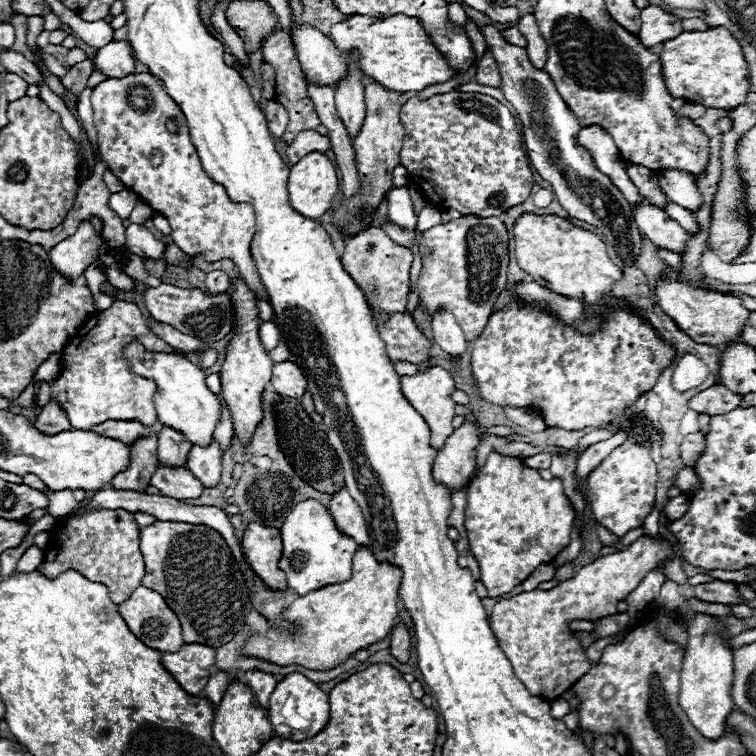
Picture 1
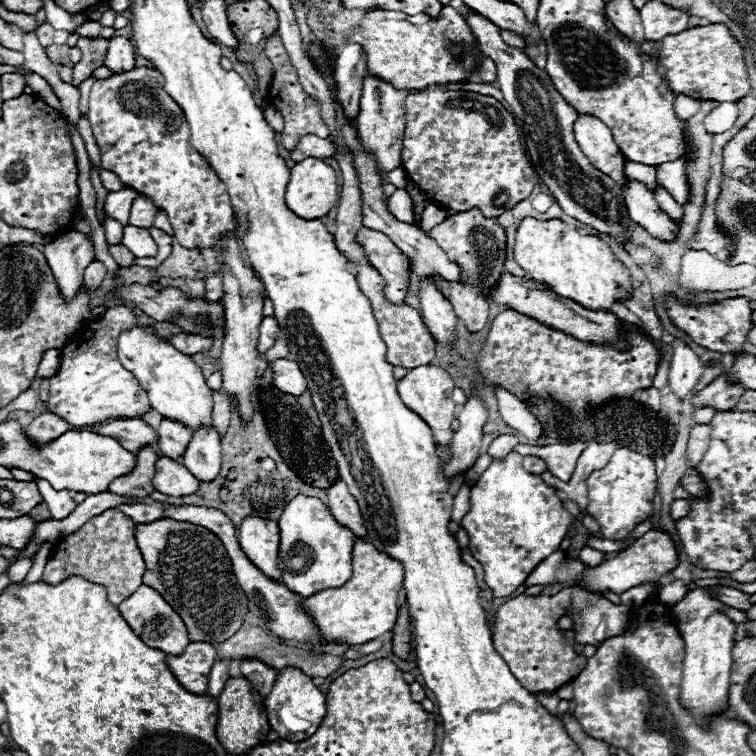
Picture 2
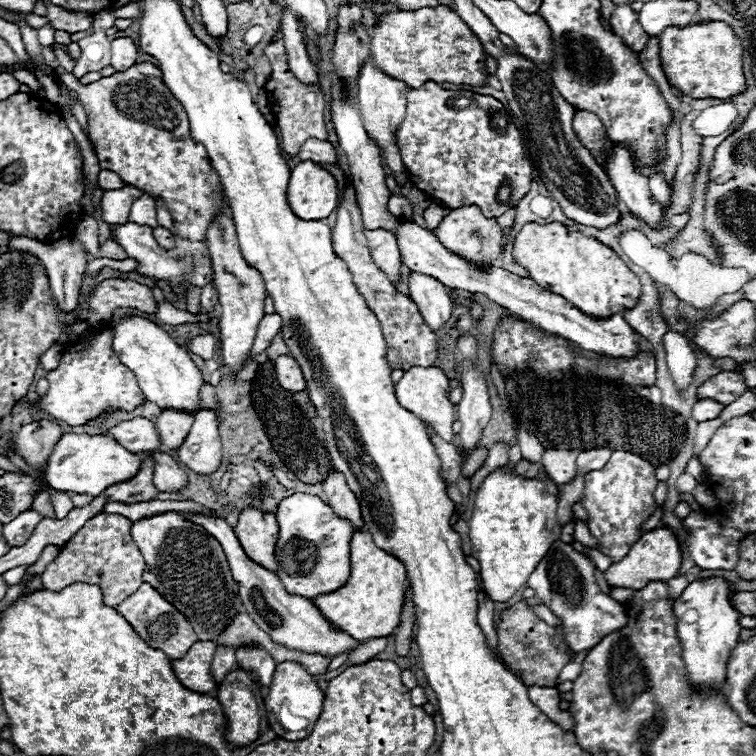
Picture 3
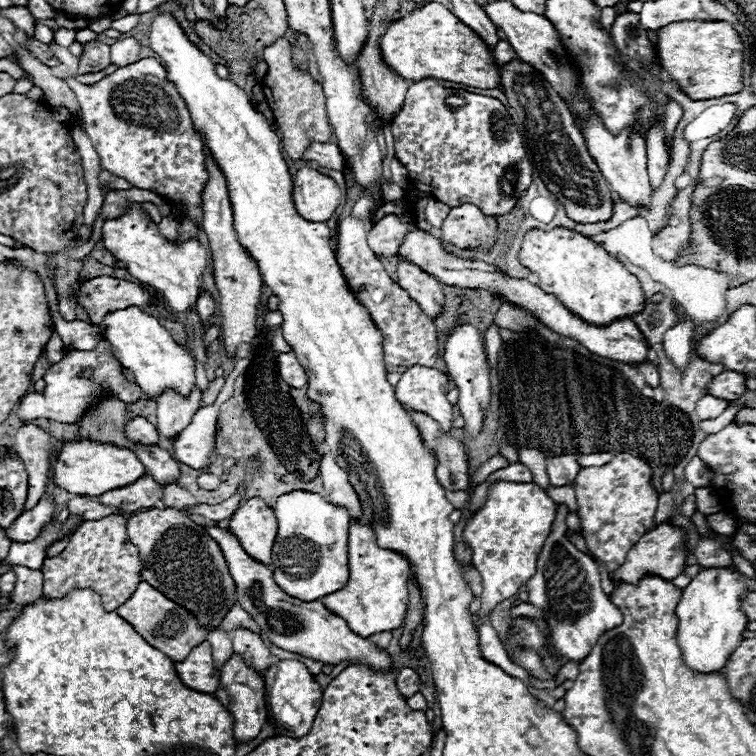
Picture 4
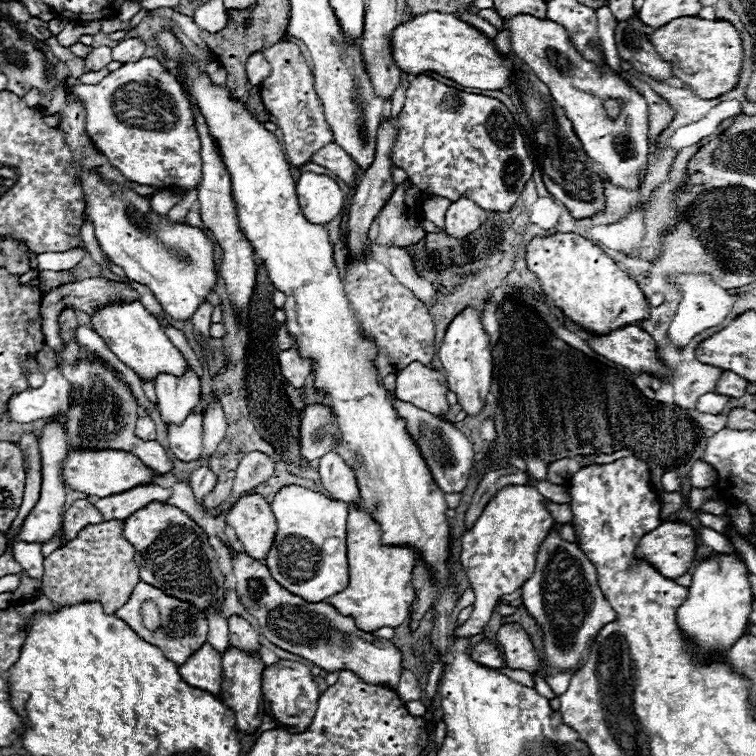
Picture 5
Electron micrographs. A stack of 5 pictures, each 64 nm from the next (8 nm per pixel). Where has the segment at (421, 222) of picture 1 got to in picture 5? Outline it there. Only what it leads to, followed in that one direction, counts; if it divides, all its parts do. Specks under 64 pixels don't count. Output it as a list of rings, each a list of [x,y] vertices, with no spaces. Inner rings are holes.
[[[428,196],[424,200],[424,218],[434,222],[438,228],[444,228],[444,214],[450,206],[450,200],[448,198],[442,198],[442,196]]]

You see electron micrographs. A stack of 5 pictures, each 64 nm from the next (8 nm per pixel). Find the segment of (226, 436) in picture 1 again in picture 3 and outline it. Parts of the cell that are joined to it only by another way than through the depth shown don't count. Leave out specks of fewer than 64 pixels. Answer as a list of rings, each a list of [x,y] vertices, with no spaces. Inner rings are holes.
[[[204,382],[202,388],[200,388],[200,394],[202,394],[204,406],[206,406],[206,408],[214,408],[214,410],[218,412],[218,402],[214,400],[214,386],[208,384],[208,382]]]

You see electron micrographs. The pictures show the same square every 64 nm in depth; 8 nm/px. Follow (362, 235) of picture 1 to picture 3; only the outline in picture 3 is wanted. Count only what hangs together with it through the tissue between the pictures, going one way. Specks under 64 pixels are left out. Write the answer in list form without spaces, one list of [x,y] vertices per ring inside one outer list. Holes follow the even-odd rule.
[[[384,228],[378,230],[366,230],[364,232],[370,254],[374,256],[374,262],[390,276],[392,282],[396,282],[402,272],[400,272],[400,252],[398,252],[398,242],[396,236]]]

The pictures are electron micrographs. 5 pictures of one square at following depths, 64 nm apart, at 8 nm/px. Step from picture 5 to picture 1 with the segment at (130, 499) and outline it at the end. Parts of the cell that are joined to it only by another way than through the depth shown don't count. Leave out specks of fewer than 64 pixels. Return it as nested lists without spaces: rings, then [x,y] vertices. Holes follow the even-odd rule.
[[[148,436],[140,438],[130,446],[130,468],[112,480],[114,490],[132,490],[132,492],[146,492],[150,486],[150,478],[154,476],[154,470],[158,466],[158,456],[156,456],[156,444],[158,436]]]

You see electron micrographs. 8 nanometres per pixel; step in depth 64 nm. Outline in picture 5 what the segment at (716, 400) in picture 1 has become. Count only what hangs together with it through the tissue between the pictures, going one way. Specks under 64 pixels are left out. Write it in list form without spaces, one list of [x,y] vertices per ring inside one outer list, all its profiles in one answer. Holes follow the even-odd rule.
[[[724,370],[720,380],[718,380],[718,386],[716,386],[716,392],[722,394],[722,396],[730,396],[730,398],[740,398],[746,394],[746,386],[748,382],[742,380],[738,374],[730,372],[730,370]]]

